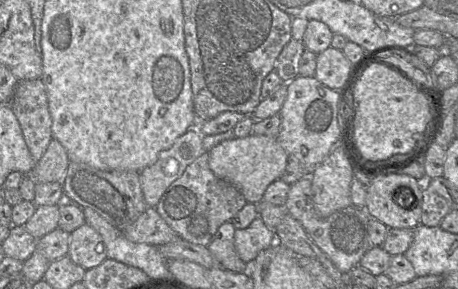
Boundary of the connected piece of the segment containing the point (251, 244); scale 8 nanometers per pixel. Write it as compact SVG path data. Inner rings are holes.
M259 215L247 228L236 229L234 233L235 250L246 264L275 243L275 231L268 228Z

